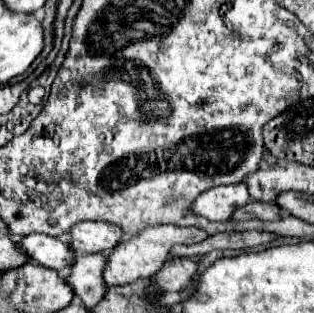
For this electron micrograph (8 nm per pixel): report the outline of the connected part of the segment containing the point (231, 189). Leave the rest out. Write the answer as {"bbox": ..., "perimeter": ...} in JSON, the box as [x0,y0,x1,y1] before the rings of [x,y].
{"bbox":[193,183,251,221],"perimeter":[[[245,183],[213,187],[197,197],[197,201],[193,203],[193,211],[207,217],[209,221],[229,221],[235,209],[249,203],[249,199],[251,195],[247,193]]]}

